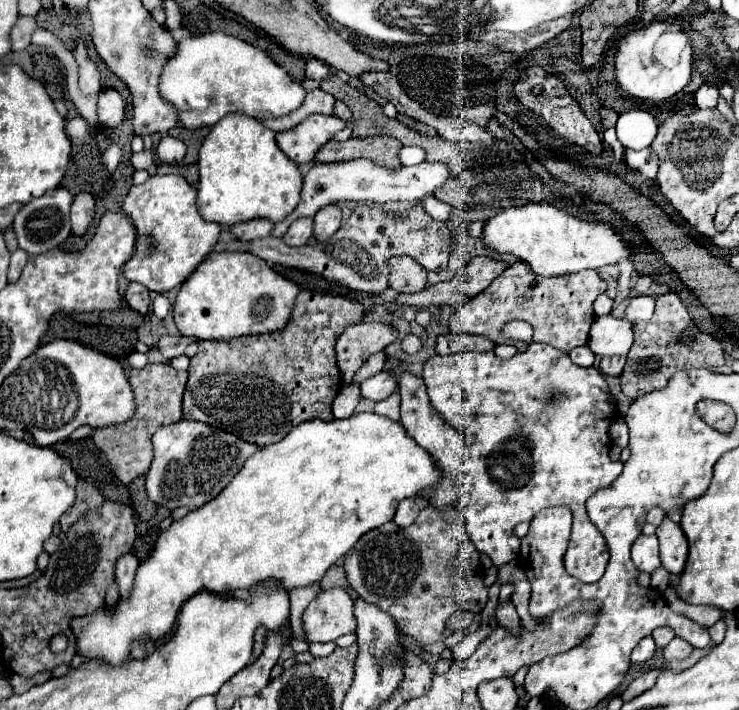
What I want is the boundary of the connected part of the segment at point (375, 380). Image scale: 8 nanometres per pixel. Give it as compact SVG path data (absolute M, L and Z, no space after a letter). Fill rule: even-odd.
M380 371L376 373L374 377L366 379L362 385L360 385L360 393L362 397L366 399L372 399L372 401L382 401L386 399L388 395L392 395L396 391L396 379L392 373L388 371Z

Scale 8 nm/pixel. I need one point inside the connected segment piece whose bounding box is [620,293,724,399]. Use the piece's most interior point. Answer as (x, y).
(669, 342)

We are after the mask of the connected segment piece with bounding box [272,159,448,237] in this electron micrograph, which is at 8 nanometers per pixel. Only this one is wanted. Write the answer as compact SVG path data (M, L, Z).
M366 159L356 161L344 161L344 163L316 163L310 173L304 177L302 187L302 199L298 207L278 225L272 227L272 237L282 237L290 223L298 217L314 217L324 205L336 203L340 199L360 201L360 203L390 203L390 201L420 201L424 195L434 193L438 187L442 187L448 179L448 169L442 163L420 163L414 167L400 167L400 169L386 169L380 165L374 165Z

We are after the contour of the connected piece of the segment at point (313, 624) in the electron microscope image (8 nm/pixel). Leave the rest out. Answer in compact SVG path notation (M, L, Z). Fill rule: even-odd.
M342 587L322 591L306 607L302 629L308 643L328 643L356 631L354 601Z

